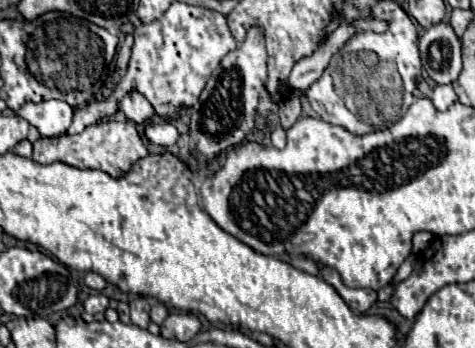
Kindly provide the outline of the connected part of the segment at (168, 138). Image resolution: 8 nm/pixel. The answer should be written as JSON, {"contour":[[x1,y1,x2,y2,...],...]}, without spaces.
{"contour":[[148,123,144,127,144,135,148,141,164,147,172,147,178,141,178,129,172,123]]}

